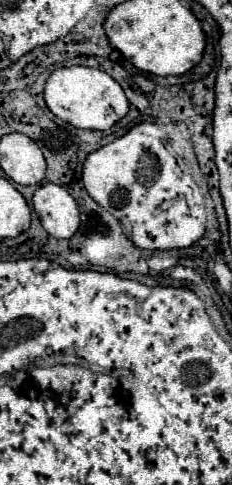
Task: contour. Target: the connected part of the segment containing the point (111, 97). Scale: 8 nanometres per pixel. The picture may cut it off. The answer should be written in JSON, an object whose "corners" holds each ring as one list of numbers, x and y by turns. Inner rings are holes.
{"corners":[[87,66,57,68,45,82,45,104,61,120,89,130,107,130,129,112,129,102,121,86,105,72]]}

